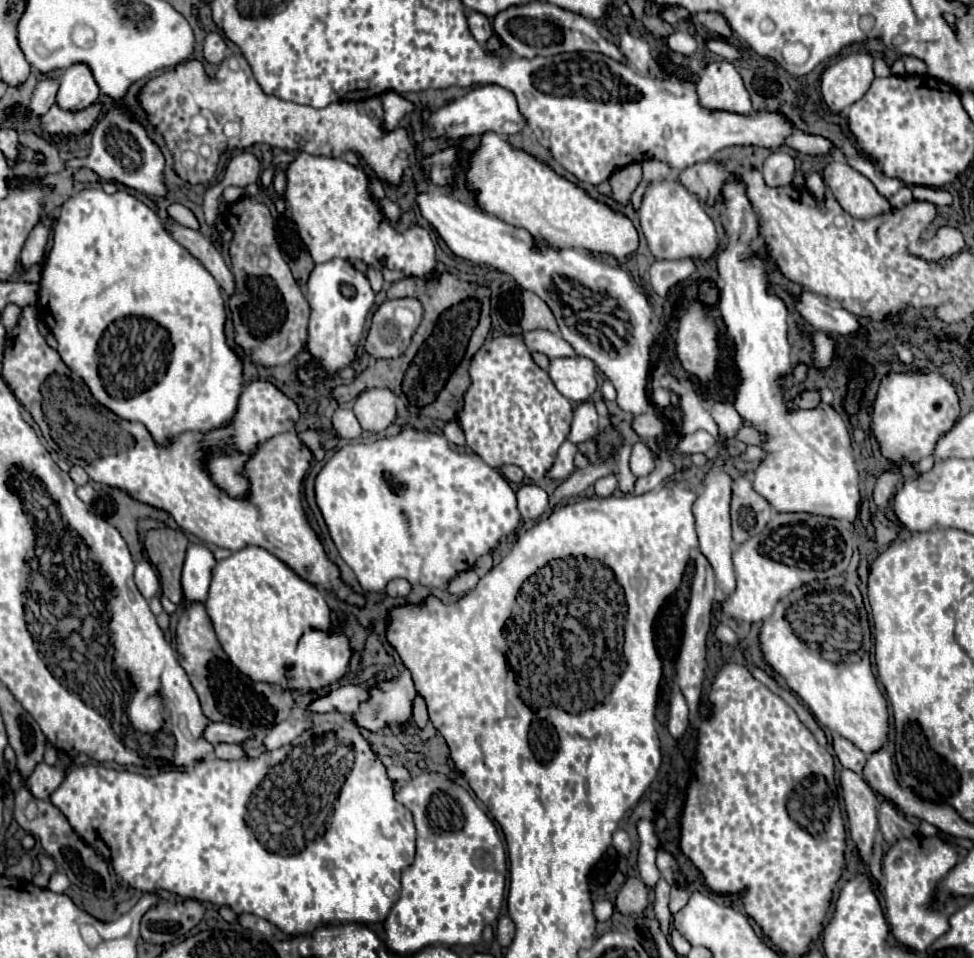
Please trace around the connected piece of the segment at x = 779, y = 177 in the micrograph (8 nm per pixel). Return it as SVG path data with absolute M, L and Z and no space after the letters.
M774 151L774 153L770 153L768 159L764 161L764 167L762 167L764 181L766 181L770 187L790 185L794 173L796 173L794 159L792 159L788 153L784 153L784 151Z

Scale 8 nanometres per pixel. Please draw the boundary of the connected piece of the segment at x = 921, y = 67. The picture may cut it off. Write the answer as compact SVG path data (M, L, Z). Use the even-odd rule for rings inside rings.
M902 57L902 61L906 65L908 75L924 75L926 73L926 65L920 59L916 59L916 57Z

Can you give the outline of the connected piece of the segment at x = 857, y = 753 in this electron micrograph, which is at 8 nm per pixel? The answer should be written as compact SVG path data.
M840 735L832 739L832 747L836 751L836 757L840 759L840 763L846 769L862 773L862 767L866 763L866 753L864 751L860 751L858 747L854 747L854 743L850 743L848 739L842 739Z

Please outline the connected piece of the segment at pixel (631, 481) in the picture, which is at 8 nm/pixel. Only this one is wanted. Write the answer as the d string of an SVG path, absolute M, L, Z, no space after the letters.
M624 445L620 451L620 461L616 467L616 477L618 477L618 487L624 495L632 495L634 493L634 485L636 485L637 477L630 471L628 467L628 453L630 453L630 445Z

